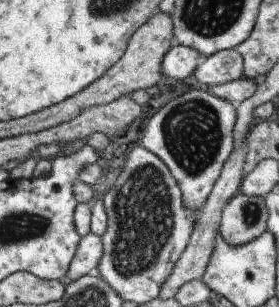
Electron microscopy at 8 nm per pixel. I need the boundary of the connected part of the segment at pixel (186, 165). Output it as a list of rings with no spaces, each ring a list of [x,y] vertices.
[[[192,87],[167,103],[160,104],[148,115],[144,122],[142,138],[139,145],[155,154],[166,165],[172,177],[175,178],[182,194],[183,203],[189,209],[199,208],[204,204],[212,185],[220,176],[221,168],[233,149],[233,124],[235,123],[235,107],[221,98],[208,92]]]

